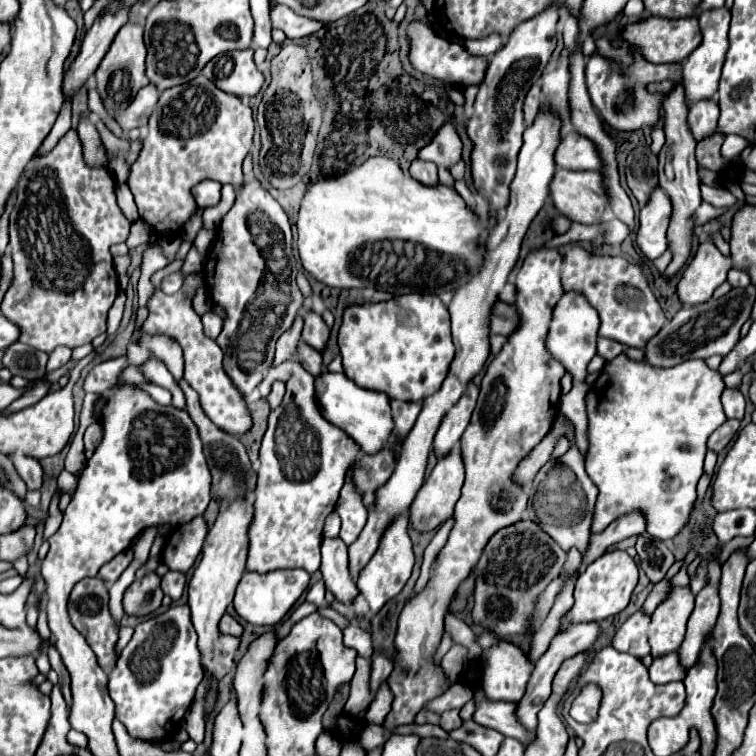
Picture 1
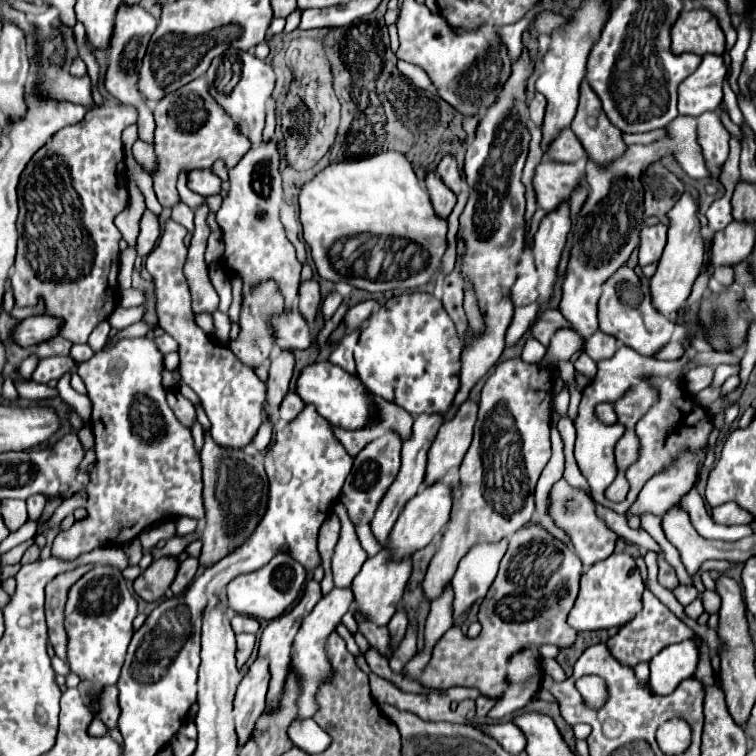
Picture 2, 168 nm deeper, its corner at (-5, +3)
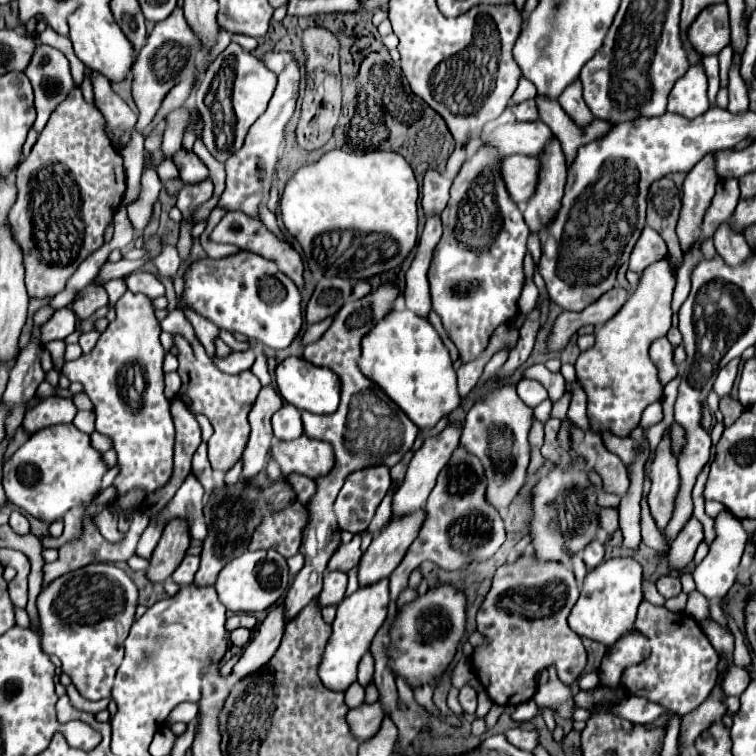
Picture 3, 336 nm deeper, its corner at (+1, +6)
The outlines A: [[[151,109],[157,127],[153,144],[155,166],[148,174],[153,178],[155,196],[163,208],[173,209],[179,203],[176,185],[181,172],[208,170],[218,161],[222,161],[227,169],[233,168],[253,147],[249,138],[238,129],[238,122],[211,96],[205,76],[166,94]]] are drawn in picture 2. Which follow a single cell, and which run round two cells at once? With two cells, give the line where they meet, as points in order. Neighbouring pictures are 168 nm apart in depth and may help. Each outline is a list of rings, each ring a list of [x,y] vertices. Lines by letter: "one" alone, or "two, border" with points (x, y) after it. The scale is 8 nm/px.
A: one

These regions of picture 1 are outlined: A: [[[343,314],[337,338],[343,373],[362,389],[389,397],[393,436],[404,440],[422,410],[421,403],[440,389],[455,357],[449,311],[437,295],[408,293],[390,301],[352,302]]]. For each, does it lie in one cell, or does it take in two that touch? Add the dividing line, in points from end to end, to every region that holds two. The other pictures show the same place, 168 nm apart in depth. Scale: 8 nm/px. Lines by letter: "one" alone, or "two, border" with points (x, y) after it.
A: two, border (391, 400), (412, 401), (420, 404)

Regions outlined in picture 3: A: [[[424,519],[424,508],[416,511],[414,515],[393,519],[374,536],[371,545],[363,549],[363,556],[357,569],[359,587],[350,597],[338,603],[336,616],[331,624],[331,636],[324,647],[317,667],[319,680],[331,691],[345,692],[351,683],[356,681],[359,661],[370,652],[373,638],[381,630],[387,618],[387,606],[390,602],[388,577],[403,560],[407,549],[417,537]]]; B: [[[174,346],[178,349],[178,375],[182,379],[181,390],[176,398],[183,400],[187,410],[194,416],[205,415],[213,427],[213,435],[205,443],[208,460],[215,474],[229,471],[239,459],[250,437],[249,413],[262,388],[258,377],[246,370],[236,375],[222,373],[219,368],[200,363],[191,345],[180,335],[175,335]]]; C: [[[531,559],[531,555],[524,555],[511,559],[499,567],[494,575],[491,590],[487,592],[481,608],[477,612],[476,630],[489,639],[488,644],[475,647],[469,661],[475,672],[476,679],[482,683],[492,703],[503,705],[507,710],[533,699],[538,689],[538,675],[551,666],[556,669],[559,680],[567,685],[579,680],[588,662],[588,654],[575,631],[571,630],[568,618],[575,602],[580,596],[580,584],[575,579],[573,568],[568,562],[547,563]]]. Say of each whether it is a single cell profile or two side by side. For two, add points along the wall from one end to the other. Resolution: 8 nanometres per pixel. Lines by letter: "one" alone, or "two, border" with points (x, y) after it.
A: two, border (387, 578), (373, 583), (359, 587)
B: one
C: one

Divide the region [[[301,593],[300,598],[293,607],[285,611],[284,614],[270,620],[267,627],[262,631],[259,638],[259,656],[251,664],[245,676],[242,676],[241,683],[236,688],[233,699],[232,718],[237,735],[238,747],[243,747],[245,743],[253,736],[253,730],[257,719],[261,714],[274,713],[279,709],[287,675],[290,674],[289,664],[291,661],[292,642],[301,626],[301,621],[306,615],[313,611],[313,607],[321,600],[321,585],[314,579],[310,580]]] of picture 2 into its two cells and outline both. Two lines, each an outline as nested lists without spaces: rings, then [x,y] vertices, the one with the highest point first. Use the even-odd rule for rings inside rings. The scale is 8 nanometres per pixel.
[[[314,579],[310,580],[305,587],[304,592],[301,593],[300,598],[293,607],[285,611],[284,614],[270,620],[267,627],[262,631],[261,638],[259,638],[259,656],[264,659],[268,665],[269,670],[269,685],[266,695],[266,713],[274,713],[279,709],[283,693],[285,691],[285,683],[287,675],[290,674],[289,664],[291,661],[291,647],[292,642],[301,626],[301,621],[306,615],[313,611],[313,607],[321,600],[321,585]]]
[[[256,659],[242,676],[233,699],[232,718],[239,748],[253,736],[257,719],[266,711],[270,674],[266,661]]]

